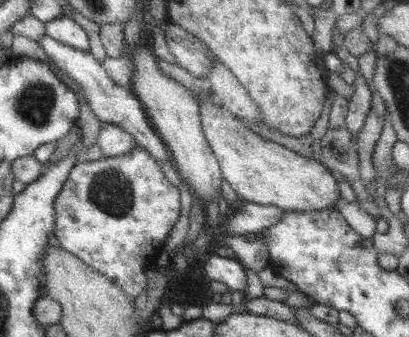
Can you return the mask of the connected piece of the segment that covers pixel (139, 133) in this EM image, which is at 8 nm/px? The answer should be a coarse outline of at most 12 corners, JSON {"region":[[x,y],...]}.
{"region":[[46,34],[37,43],[81,86],[103,125],[121,126],[158,162],[171,152],[130,87],[90,51]]}

